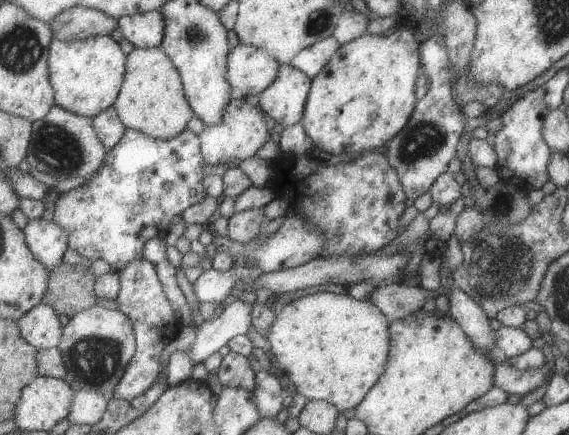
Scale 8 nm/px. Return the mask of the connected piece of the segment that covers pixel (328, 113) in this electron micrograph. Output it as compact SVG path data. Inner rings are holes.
M393 28L382 35L364 33L350 42L340 44L340 48L309 86L308 100L300 123L312 139L313 146L335 155L383 149L386 142L406 126L415 107L415 80L421 73L420 43L421 39L408 28Z

